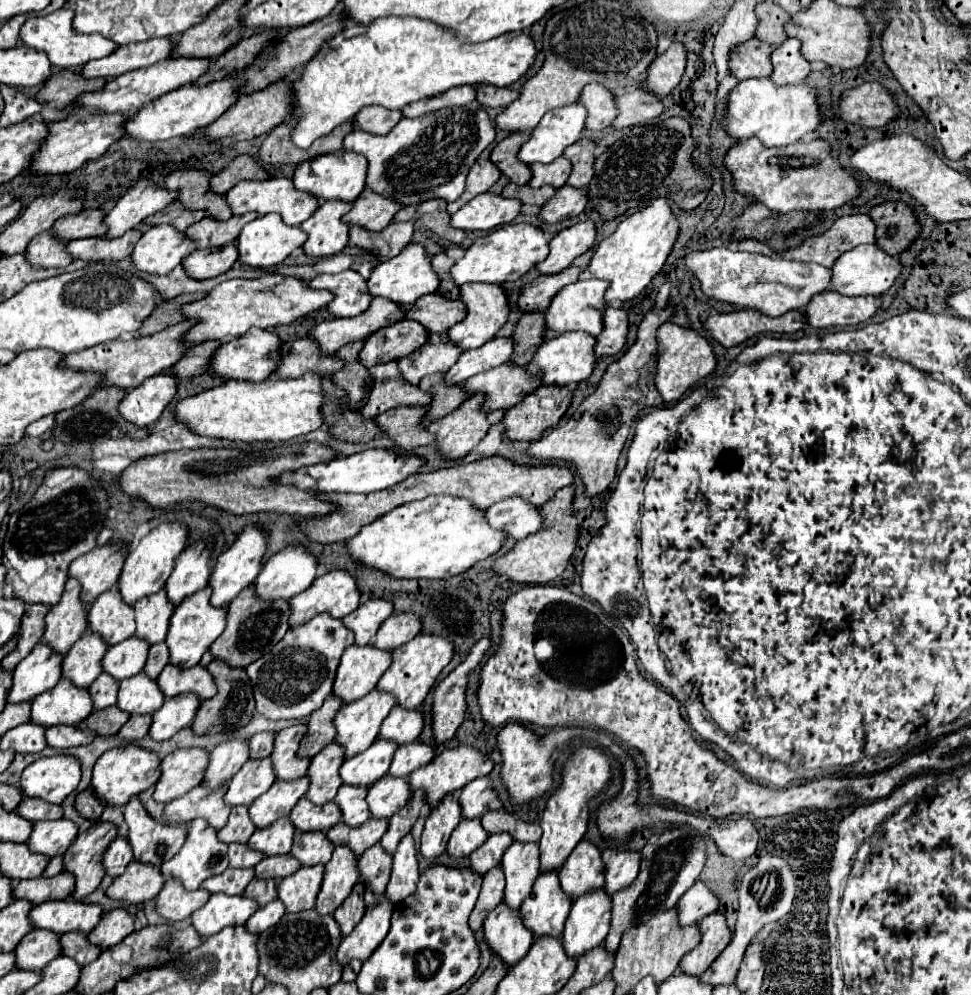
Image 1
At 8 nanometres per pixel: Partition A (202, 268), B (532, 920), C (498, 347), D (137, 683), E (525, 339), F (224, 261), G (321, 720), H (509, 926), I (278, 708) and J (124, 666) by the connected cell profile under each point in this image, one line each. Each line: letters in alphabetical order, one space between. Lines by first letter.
A F
B
C
D
E
G
H
I
J

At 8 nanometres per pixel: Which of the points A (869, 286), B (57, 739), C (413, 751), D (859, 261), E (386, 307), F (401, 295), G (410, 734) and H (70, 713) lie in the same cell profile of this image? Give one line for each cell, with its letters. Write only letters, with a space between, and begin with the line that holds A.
A D
B
C
E
F
G
H

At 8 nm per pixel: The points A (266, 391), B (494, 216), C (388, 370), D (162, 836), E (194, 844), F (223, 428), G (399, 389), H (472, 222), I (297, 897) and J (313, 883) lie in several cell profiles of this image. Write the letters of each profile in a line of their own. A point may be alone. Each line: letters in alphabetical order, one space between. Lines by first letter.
A F
B H
C G
D
E
I J

